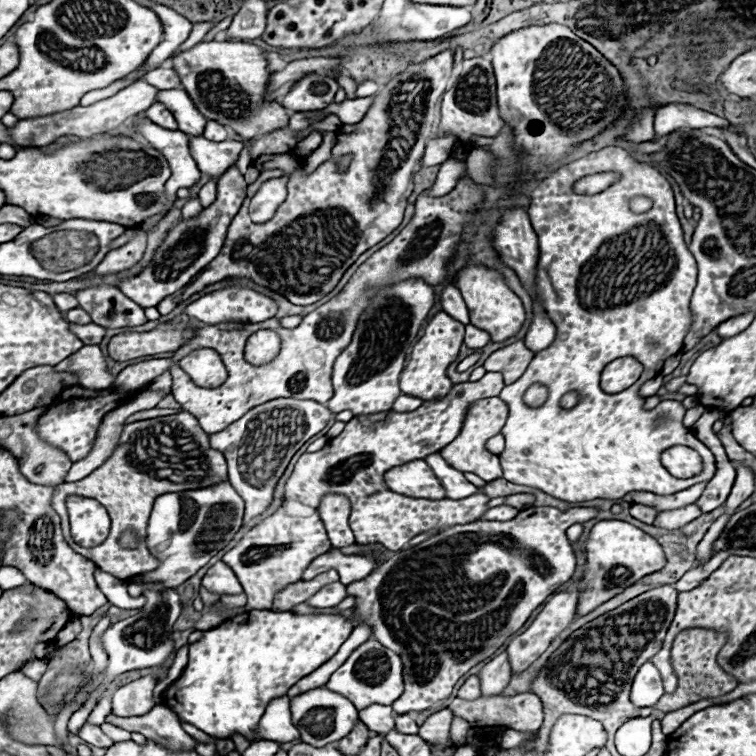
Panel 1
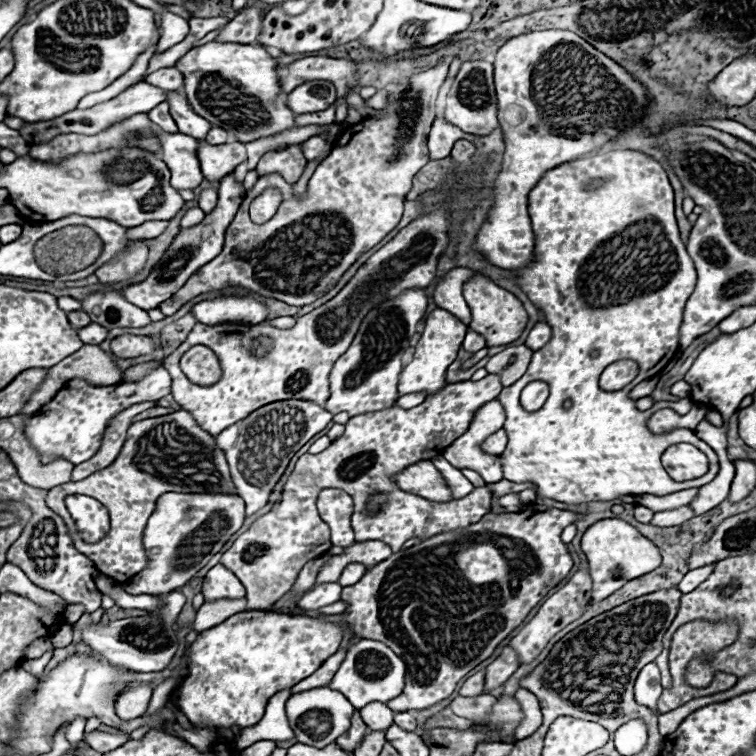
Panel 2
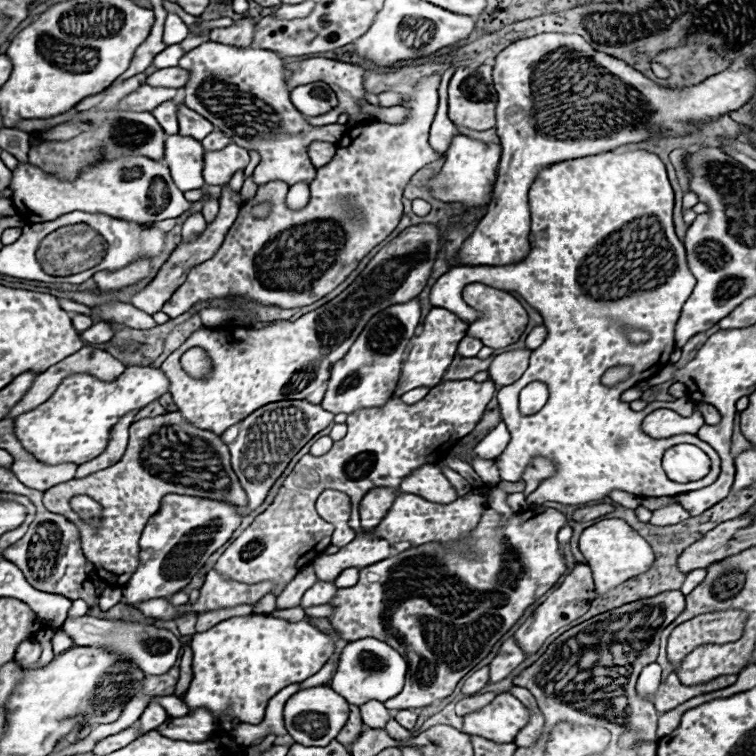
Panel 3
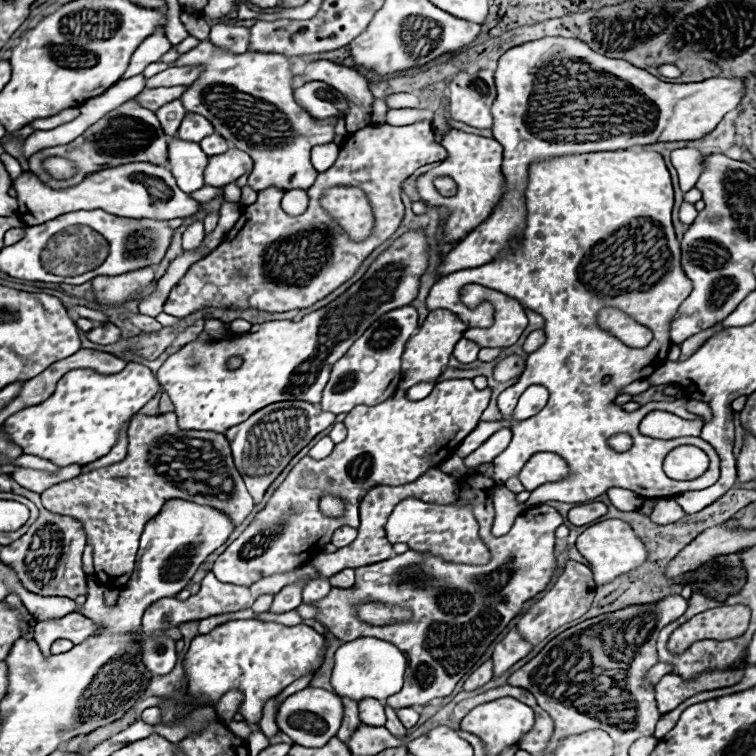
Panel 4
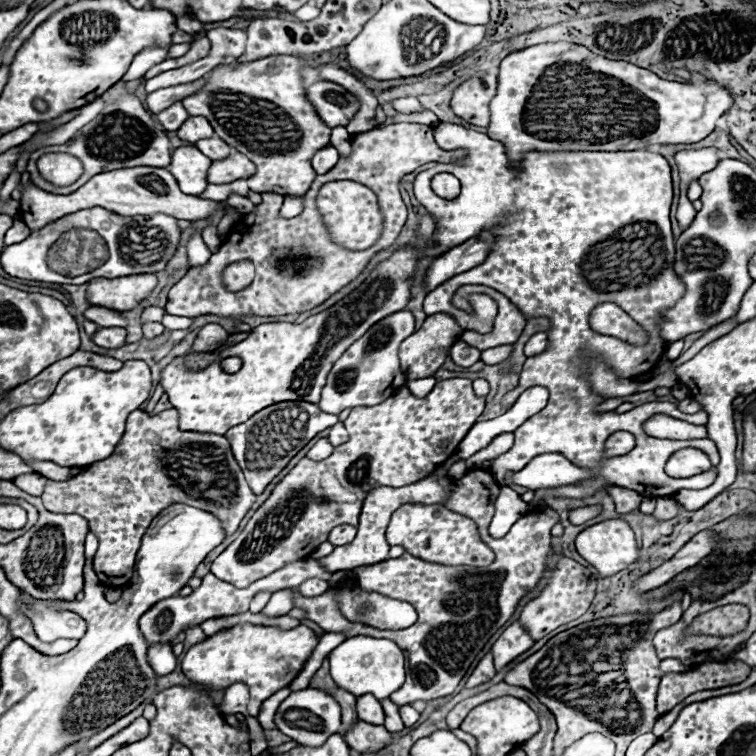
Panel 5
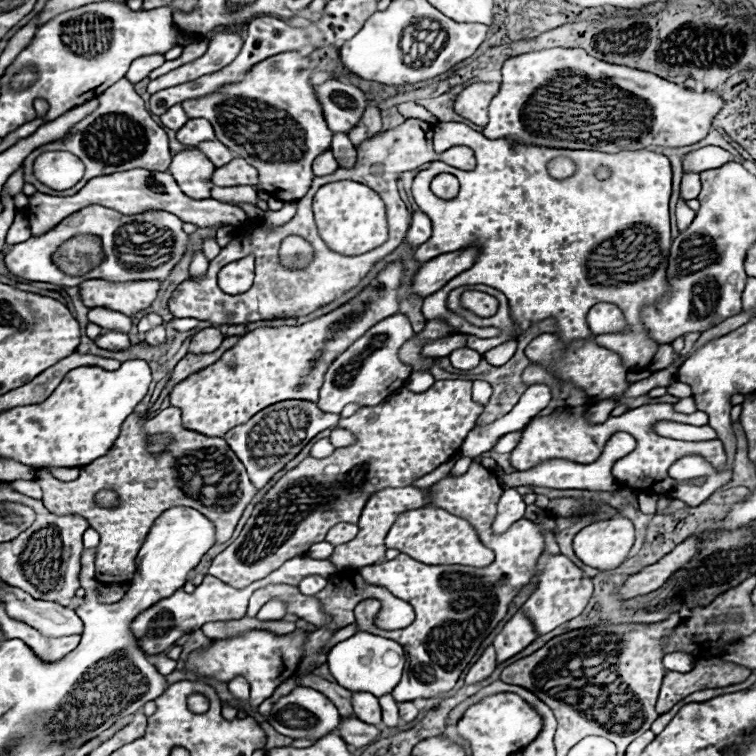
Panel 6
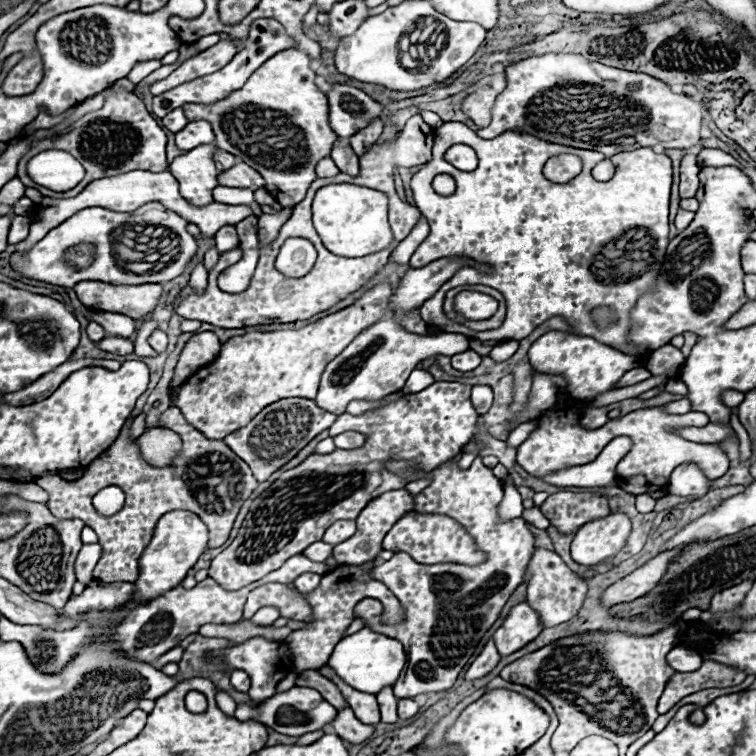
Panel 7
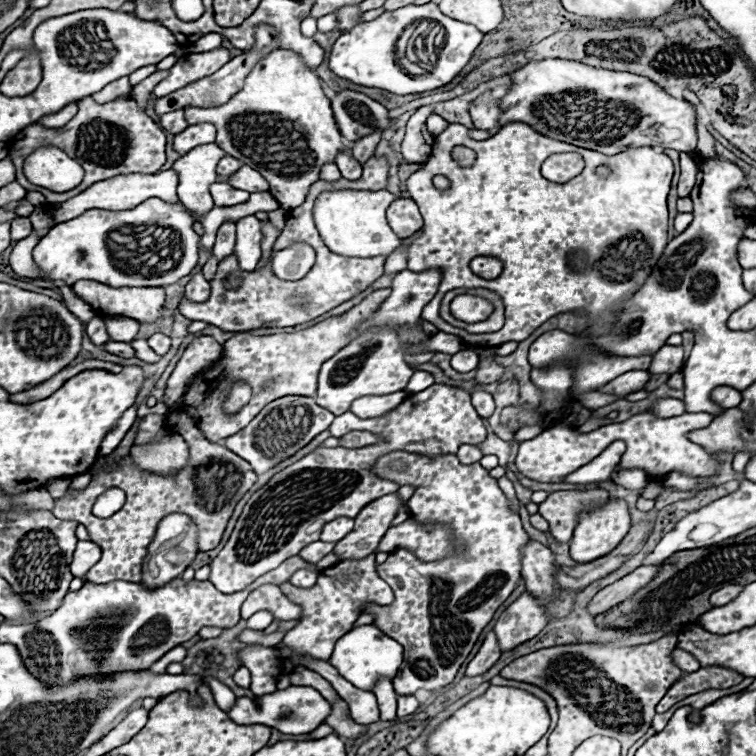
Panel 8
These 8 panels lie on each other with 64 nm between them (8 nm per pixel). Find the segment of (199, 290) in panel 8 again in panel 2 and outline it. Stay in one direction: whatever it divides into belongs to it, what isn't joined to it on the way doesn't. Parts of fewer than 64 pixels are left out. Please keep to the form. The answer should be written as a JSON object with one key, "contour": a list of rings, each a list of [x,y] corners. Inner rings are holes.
{"contour":[[[190,208],[186,214],[184,214],[184,218],[182,218],[182,228],[192,228],[192,226],[196,226],[196,224],[200,224],[202,220],[204,220],[204,212],[200,210],[200,208]]]}

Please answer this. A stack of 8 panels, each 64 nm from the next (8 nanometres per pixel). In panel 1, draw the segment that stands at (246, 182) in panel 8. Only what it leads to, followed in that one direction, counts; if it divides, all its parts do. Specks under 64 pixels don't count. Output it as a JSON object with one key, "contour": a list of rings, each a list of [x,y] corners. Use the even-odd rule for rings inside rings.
{"contour":[[[202,136],[190,138],[190,152],[200,172],[208,176],[222,176],[232,164],[236,164],[242,148],[244,142],[236,142],[236,140],[224,140],[214,144],[212,140],[206,140]]]}

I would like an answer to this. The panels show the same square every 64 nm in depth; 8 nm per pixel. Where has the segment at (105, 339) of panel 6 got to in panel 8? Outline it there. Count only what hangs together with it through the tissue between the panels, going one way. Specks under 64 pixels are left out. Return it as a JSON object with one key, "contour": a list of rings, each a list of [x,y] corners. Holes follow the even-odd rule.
{"contour":[[[108,342],[104,346],[104,350],[110,354],[116,354],[116,356],[122,356],[122,358],[134,358],[136,356],[136,350],[126,342]]]}

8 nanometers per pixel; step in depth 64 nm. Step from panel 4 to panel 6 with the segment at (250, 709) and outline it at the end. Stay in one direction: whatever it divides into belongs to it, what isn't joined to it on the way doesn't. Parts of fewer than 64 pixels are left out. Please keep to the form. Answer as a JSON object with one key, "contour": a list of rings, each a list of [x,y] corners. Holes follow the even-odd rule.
{"contour":[[[254,630],[254,632],[246,632],[244,636],[238,636],[238,638],[216,640],[210,648],[190,654],[186,668],[198,672],[200,676],[210,676],[210,678],[216,678],[222,682],[230,682],[234,676],[242,674],[252,686],[250,706],[252,706],[252,710],[256,710],[266,698],[270,698],[274,694],[274,690],[284,680],[288,680],[296,672],[298,660],[302,656],[304,636],[306,636],[306,630],[294,630],[284,636]]]}

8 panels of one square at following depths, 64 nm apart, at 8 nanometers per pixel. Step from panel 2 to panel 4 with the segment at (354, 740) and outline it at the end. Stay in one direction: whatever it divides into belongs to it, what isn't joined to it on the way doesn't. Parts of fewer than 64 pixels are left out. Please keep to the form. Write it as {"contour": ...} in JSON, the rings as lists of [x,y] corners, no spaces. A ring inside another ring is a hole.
{"contour":[[[340,696],[342,698],[342,704],[344,704],[344,720],[342,720],[342,728],[338,730],[338,738],[342,742],[346,742],[350,738],[350,734],[358,728],[360,724],[360,718],[358,718],[358,702],[346,698],[346,696]]]}

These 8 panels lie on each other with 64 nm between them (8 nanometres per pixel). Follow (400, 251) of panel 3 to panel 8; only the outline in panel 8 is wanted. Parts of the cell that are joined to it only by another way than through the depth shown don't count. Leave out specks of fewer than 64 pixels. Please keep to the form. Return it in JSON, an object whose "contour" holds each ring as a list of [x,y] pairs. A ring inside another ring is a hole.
{"contour":[[[382,288],[382,290],[376,290],[372,292],[370,296],[366,296],[358,306],[354,306],[352,310],[344,312],[342,316],[336,316],[336,318],[328,318],[312,328],[306,328],[306,330],[300,330],[300,332],[292,332],[292,334],[272,334],[272,336],[250,336],[248,332],[244,334],[236,334],[234,338],[230,338],[226,344],[224,344],[224,356],[222,360],[210,368],[208,372],[202,372],[188,388],[186,392],[186,398],[184,398],[184,410],[194,418],[196,426],[204,432],[204,436],[210,440],[210,442],[218,442],[222,438],[228,438],[232,436],[234,432],[242,430],[266,404],[270,404],[270,400],[276,400],[276,398],[282,398],[282,396],[288,396],[288,394],[294,394],[294,396],[314,396],[316,392],[316,386],[318,386],[318,372],[320,372],[320,366],[330,358],[334,356],[334,352],[342,350],[342,346],[348,344],[348,338],[350,338],[350,332],[354,332],[356,324],[366,320],[366,316],[370,316],[386,298],[390,296],[390,288]],[[234,380],[246,380],[250,386],[252,386],[252,400],[242,408],[242,412],[238,412],[236,416],[226,416],[222,412],[222,400],[226,398],[226,392],[230,388],[230,384]]]}

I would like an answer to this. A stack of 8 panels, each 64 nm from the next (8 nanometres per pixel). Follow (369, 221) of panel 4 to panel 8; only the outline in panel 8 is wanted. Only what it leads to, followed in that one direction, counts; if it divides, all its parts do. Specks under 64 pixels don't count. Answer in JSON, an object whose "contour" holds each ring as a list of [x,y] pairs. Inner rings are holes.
{"contour":[[[338,190],[324,192],[314,204],[314,222],[316,228],[332,252],[354,258],[374,258],[374,256],[390,256],[404,244],[404,238],[398,238],[392,230],[388,230],[386,208],[394,200],[388,190],[378,192],[356,192],[356,190]]]}

